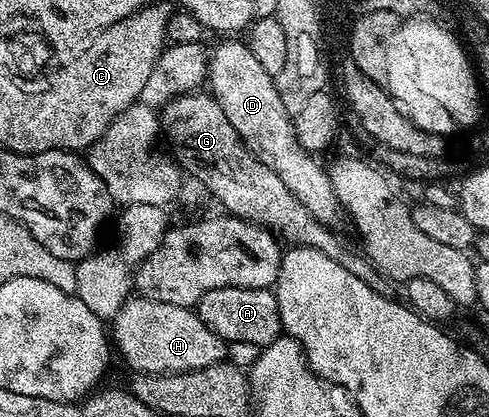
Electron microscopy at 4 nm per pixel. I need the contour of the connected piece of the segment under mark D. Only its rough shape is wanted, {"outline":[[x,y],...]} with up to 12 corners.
{"outline":[[241,39],[208,54],[207,89],[245,148],[333,227],[329,169],[306,153],[277,82]]}

